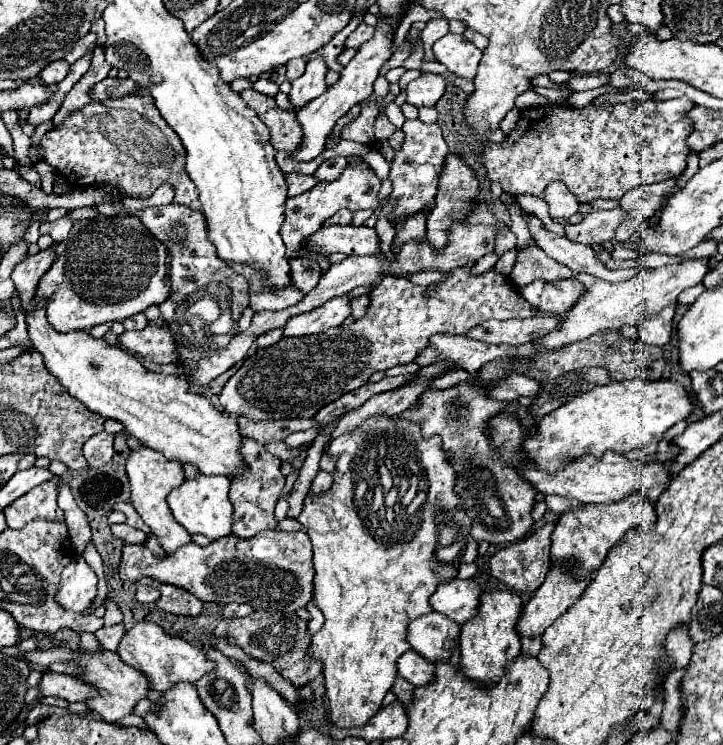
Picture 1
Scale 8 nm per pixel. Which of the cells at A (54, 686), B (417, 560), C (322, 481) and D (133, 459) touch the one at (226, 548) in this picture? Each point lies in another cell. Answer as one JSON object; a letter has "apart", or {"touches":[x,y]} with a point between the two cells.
{"A":"apart","B":{"touches":[311,560]},"C":"apart","D":{"touches":[178,547]}}

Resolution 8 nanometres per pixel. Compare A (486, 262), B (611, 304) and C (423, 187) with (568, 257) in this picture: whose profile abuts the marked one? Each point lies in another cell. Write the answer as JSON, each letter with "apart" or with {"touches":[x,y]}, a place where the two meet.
{"A":"apart","B":{"touches":[604,280]},"C":"apart"}

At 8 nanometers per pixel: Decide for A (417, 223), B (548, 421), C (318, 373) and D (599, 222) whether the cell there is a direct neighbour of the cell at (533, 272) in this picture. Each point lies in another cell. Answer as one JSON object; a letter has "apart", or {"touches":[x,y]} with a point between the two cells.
{"A":"apart","B":"apart","C":{"touches":[513,282]},"D":"apart"}

